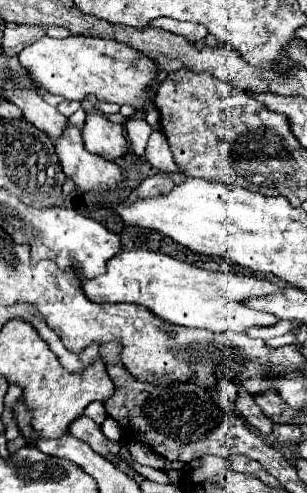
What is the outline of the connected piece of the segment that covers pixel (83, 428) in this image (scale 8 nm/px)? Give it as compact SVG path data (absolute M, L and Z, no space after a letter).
M80 415L78 419L74 419L74 421L70 423L68 431L70 431L74 437L82 439L84 443L88 443L88 445L90 445L98 455L102 455L104 459L114 461L116 467L120 467L120 465L126 467L126 463L122 463L122 461L118 459L120 443L112 443L112 441L108 441L108 439L102 435L100 425L96 425L90 417Z

